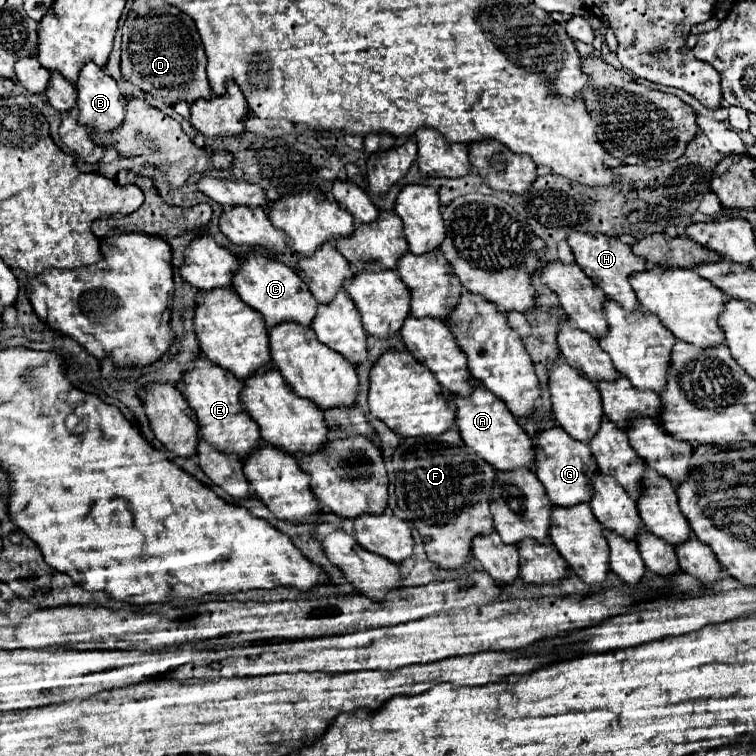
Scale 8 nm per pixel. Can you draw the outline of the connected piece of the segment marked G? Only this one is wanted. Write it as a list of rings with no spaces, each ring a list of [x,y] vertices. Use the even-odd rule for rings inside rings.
[[[542,421],[538,425],[534,473],[542,481],[542,485],[546,487],[546,493],[548,493],[548,497],[550,497],[550,501],[554,505],[558,505],[558,507],[574,507],[578,503],[588,503],[590,497],[592,497],[590,479],[596,473],[596,469],[598,467],[594,465],[594,457],[592,457],[588,445],[572,439],[554,421]]]

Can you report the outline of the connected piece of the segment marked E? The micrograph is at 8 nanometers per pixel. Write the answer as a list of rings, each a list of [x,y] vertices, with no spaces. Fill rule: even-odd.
[[[196,357],[194,361],[184,365],[182,393],[190,409],[196,413],[202,439],[214,445],[216,449],[220,449],[222,453],[234,453],[238,457],[250,453],[260,441],[258,425],[254,425],[254,421],[250,421],[250,415],[242,409],[242,401],[240,401],[242,385],[244,383],[238,381],[230,371],[218,367],[206,357]]]

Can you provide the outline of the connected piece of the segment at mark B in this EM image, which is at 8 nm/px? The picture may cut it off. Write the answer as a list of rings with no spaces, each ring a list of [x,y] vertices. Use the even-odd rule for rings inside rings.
[[[86,63],[74,87],[78,91],[78,123],[90,125],[98,131],[110,131],[114,125],[122,123],[126,97],[120,93],[118,83],[106,75],[102,67]]]

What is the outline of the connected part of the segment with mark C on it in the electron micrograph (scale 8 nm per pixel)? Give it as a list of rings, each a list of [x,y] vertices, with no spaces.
[[[250,253],[240,259],[240,269],[232,279],[232,289],[246,301],[252,309],[262,313],[266,325],[276,325],[280,321],[298,321],[300,325],[310,325],[316,317],[316,301],[306,289],[306,283],[296,275],[294,269],[286,267],[278,259],[262,253]]]

